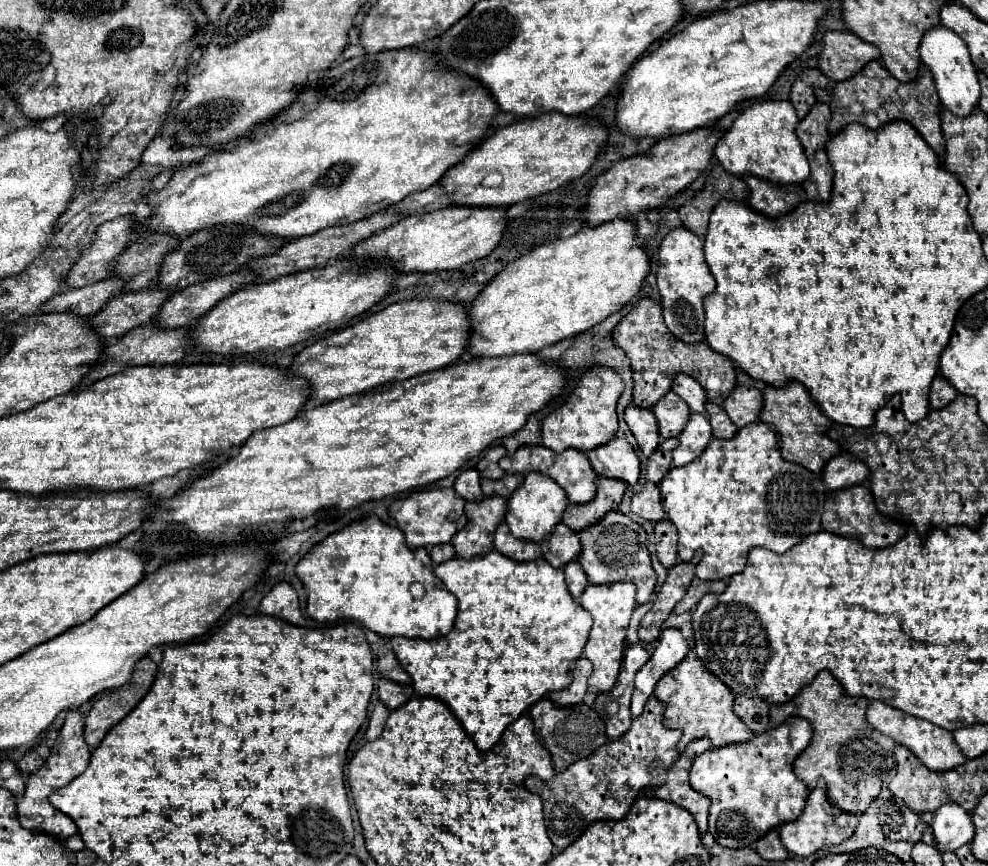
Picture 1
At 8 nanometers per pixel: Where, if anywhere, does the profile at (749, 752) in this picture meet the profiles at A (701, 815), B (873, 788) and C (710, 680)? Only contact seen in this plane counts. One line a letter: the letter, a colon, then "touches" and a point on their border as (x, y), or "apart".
A: touches (696, 789)
B: touches (804, 749)
C: touches (733, 742)

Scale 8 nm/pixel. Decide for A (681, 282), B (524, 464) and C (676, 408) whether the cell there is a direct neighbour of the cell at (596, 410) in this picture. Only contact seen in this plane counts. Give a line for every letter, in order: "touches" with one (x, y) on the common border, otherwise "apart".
A: apart
B: touches (562, 451)
C: apart

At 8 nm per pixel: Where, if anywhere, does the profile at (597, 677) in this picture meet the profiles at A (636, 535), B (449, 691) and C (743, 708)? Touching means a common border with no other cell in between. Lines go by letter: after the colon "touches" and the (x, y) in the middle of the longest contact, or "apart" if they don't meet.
A: touches (619, 581)
B: touches (591, 624)
C: apart

